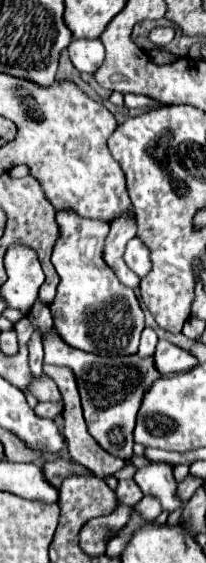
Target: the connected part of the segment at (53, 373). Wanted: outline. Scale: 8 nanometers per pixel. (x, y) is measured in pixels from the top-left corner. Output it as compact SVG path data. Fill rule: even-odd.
M44 365L42 369L44 369L46 375L50 375L56 381L56 385L58 385L58 389L62 393L62 401L64 401L64 413L62 413L64 427L62 427L62 435L66 439L66 451L68 451L68 455L76 463L88 467L96 477L108 477L108 475L116 473L118 469L122 469L124 467L124 461L118 459L118 457L112 457L110 453L106 453L104 449L100 449L100 445L90 437L90 433L86 429L86 423L84 423L84 417L82 417L80 395L78 395L78 385L74 383L74 373L70 373L70 369L58 367L58 365Z

